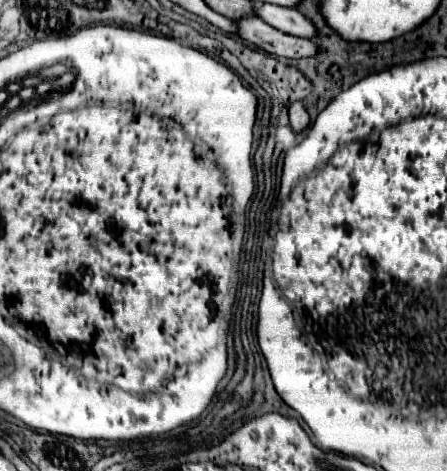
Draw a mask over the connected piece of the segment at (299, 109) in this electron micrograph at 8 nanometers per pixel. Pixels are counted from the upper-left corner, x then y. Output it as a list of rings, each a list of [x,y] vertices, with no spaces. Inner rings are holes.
[[[293,102],[293,106],[289,108],[289,120],[291,120],[291,128],[295,132],[303,132],[311,122],[311,118],[301,102]]]

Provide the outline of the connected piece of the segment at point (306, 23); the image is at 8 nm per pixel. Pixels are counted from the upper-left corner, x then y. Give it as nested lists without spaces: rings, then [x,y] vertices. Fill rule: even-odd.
[[[261,4],[261,6],[257,6],[257,16],[261,16],[269,26],[273,26],[285,34],[293,34],[293,36],[301,36],[301,38],[317,38],[315,24],[307,16],[297,12],[295,8]]]

